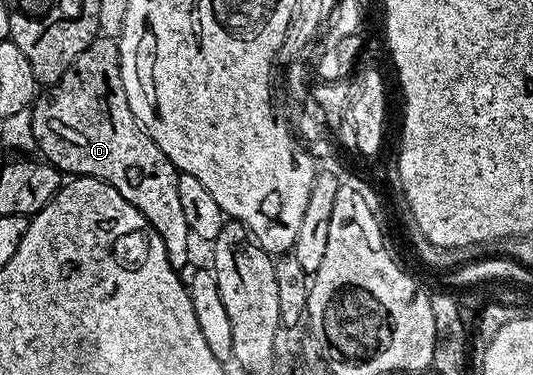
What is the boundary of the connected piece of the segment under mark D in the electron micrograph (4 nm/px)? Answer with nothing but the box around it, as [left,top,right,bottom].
[32,36,191,271]

